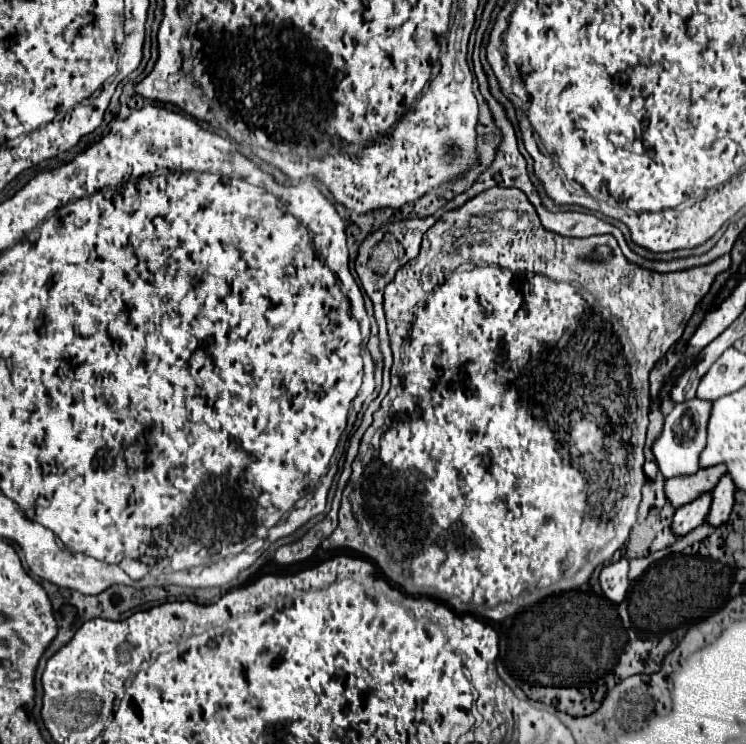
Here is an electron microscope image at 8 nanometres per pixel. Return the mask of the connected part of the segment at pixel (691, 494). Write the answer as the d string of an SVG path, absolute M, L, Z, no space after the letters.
M717 464L711 468L699 468L691 476L673 476L671 480L665 480L665 494L675 508L683 506L695 500L699 494L713 490L725 472L727 470L723 464Z

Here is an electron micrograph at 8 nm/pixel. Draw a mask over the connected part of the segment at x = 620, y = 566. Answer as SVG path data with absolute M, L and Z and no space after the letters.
M621 558L619 562L609 564L601 570L599 582L601 582L603 594L615 604L623 602L623 598L627 594L627 588L629 588L629 576L627 574L629 574L629 560L627 558Z

